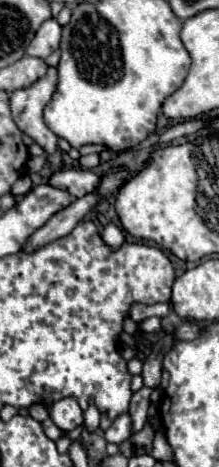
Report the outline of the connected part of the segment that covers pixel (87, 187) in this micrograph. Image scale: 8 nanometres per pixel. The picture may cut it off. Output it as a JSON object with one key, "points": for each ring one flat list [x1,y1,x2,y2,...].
{"points":[[69,168,69,170,59,170,51,176,51,186,67,190,69,194,73,194,75,198,83,198,91,192,95,192,95,188,99,186,99,176,91,170,83,170,83,168]]}

